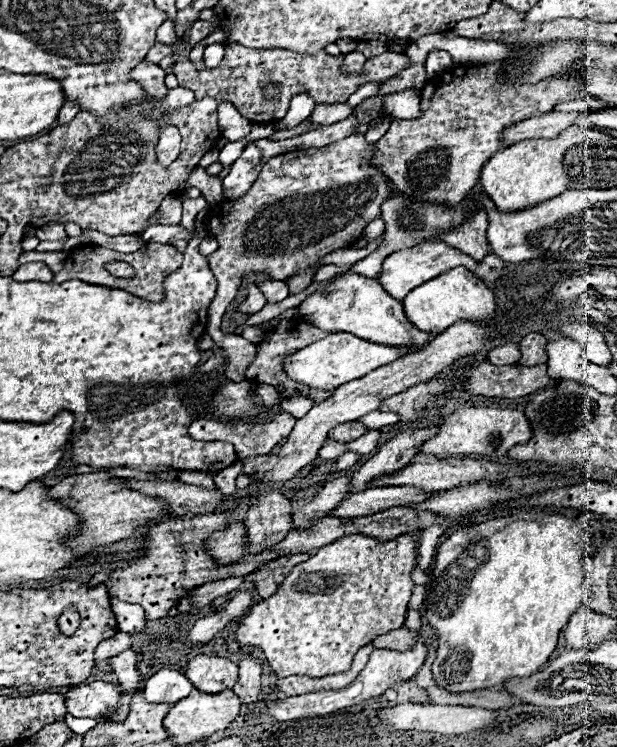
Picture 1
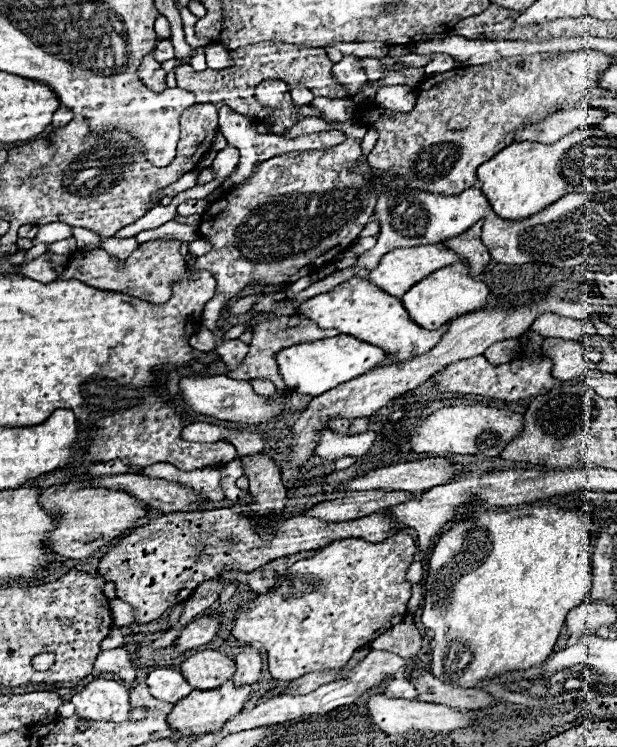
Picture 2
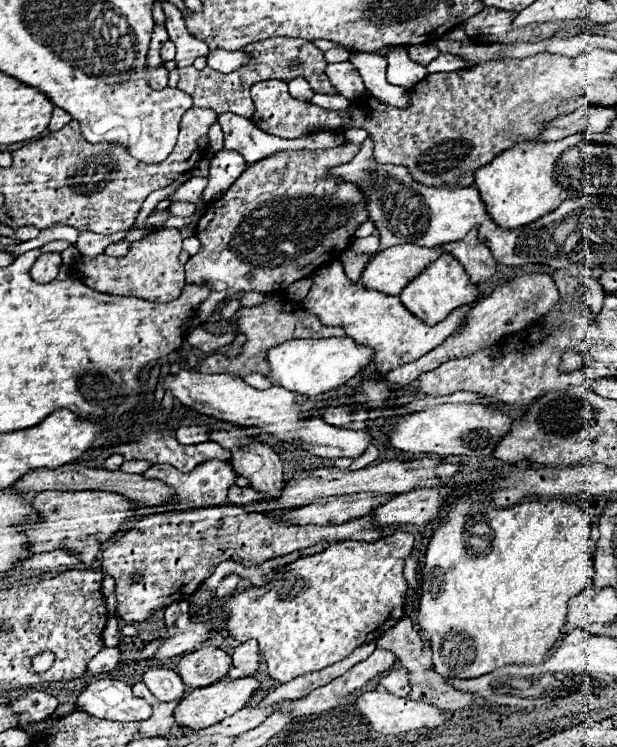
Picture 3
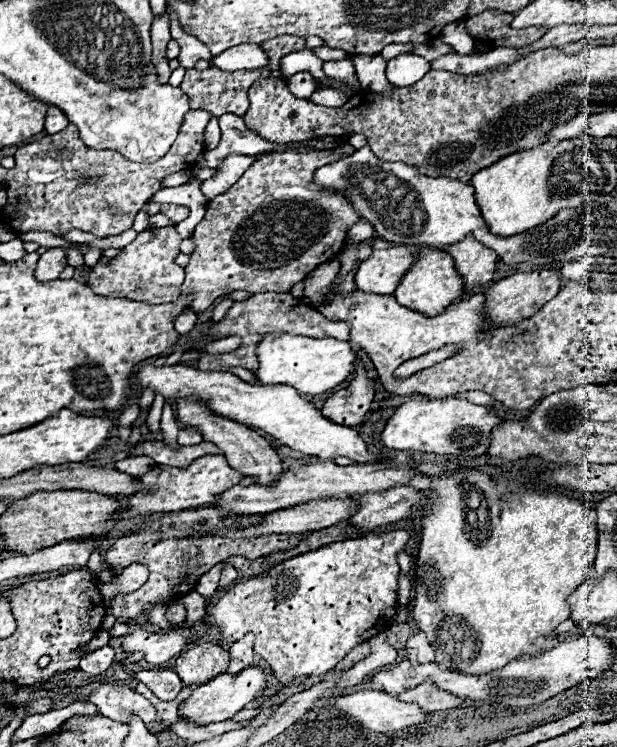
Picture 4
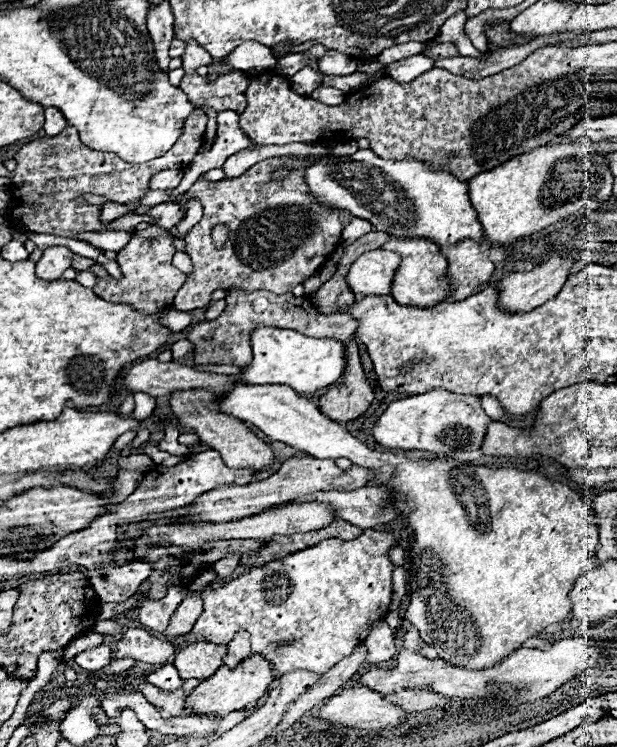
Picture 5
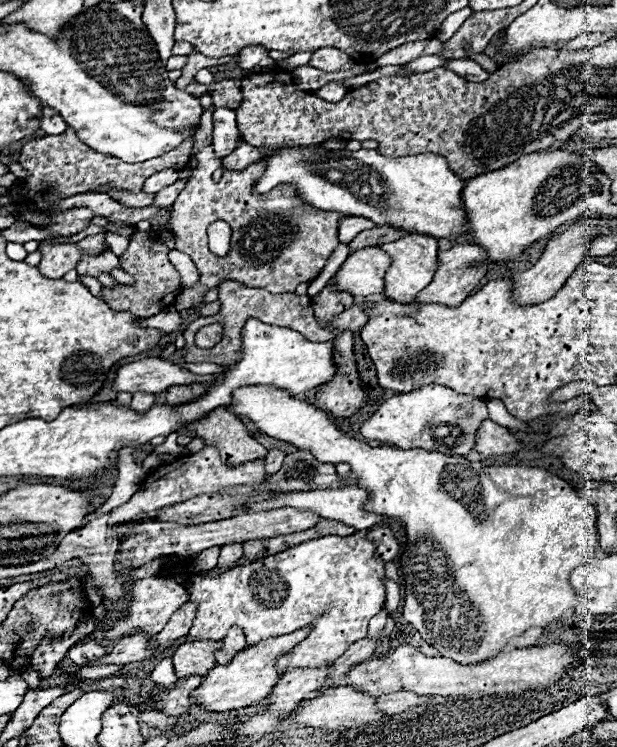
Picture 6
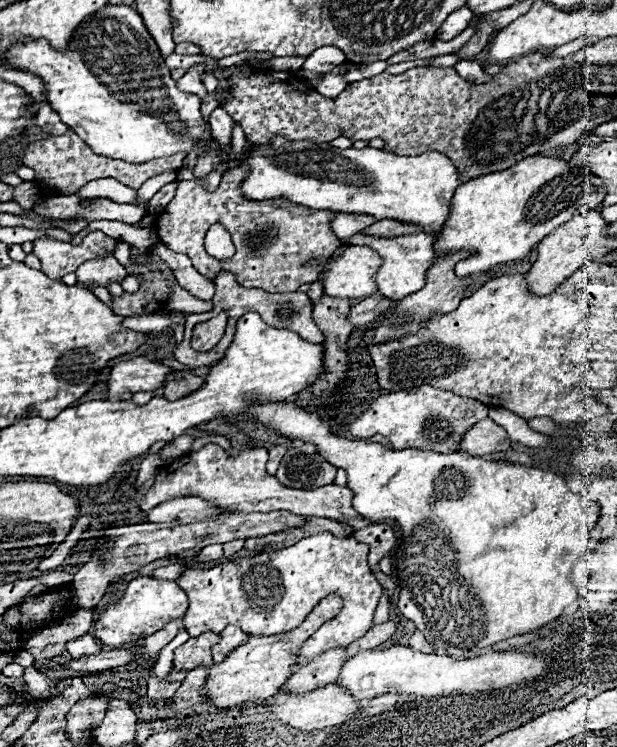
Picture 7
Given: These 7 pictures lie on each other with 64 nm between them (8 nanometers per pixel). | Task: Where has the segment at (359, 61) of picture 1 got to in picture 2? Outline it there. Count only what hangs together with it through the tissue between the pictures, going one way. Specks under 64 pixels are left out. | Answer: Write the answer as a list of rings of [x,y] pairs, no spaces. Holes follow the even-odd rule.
[[[344,56],[340,62],[336,62],[332,66],[332,76],[348,90],[350,98],[354,94],[358,94],[364,88],[364,84],[368,82],[356,56]]]

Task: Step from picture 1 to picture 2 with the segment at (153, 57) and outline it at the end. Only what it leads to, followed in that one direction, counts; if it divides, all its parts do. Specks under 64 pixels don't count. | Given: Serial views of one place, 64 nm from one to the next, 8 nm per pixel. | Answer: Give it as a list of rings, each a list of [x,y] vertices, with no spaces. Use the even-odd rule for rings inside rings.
[[[162,40],[162,42],[158,44],[158,48],[154,50],[154,58],[156,58],[158,62],[164,62],[164,60],[174,58],[174,46],[170,44],[170,40]]]

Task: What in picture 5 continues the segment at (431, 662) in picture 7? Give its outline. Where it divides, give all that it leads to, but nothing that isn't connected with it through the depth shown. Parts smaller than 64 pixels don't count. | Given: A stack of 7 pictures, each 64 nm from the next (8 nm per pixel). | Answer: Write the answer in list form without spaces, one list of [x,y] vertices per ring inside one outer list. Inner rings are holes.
[[[566,638],[554,642],[546,650],[538,648],[518,648],[500,664],[494,664],[484,670],[466,670],[454,666],[442,658],[428,660],[418,652],[398,652],[392,668],[372,666],[364,672],[352,676],[354,682],[366,686],[380,694],[400,692],[400,690],[432,690],[436,694],[444,694],[448,698],[490,698],[490,696],[512,696],[520,702],[532,702],[544,698],[558,690],[564,682],[578,676],[590,666],[596,666],[598,660],[598,644],[590,638]],[[504,692],[504,694],[500,694]]]

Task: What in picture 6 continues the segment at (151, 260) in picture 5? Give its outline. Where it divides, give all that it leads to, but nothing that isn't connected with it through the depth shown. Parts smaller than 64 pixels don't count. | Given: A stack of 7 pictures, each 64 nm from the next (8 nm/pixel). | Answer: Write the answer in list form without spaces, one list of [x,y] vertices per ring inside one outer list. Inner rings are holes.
[[[138,232],[130,240],[130,248],[124,256],[120,256],[120,266],[124,272],[132,274],[136,278],[134,286],[122,286],[118,284],[114,290],[104,288],[104,300],[110,308],[116,308],[116,312],[130,312],[138,318],[148,318],[158,312],[162,312],[166,306],[170,306],[180,292],[180,274],[174,270],[174,266],[168,260],[168,246],[160,240],[152,240],[146,234]]]

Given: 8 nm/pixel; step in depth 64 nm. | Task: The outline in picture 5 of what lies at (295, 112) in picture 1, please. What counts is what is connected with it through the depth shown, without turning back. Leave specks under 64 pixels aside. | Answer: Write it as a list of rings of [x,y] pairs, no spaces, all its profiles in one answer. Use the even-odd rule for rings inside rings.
[[[304,66],[290,78],[290,84],[298,94],[314,92],[318,86],[322,86],[322,72],[316,72],[314,68]]]

